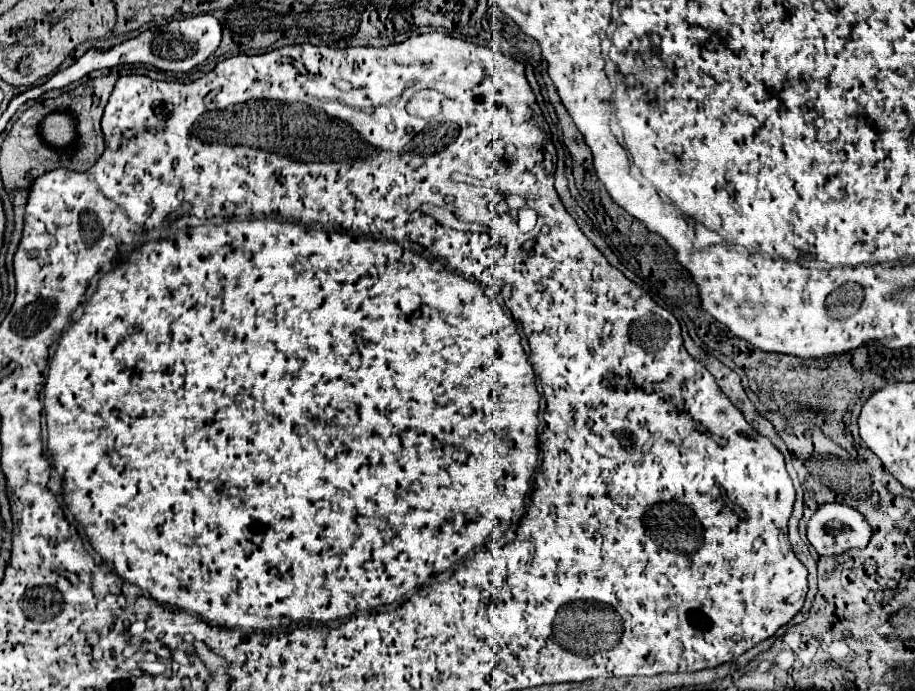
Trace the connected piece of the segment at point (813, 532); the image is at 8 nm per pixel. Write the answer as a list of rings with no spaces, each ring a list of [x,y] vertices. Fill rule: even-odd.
[[[822,504],[808,520],[808,540],[820,556],[838,556],[850,548],[866,548],[872,526],[848,504]]]

